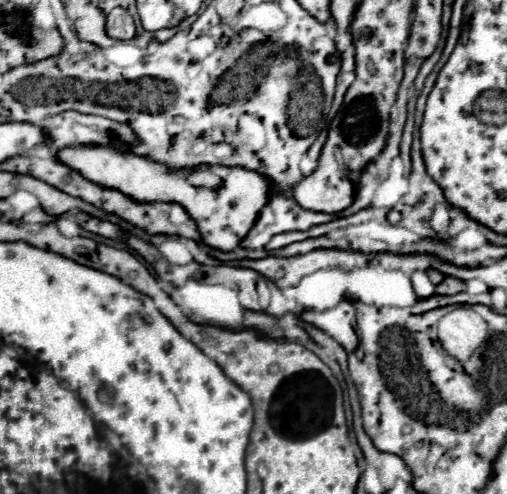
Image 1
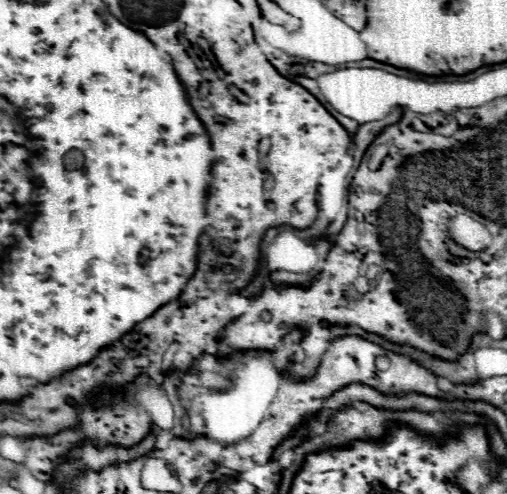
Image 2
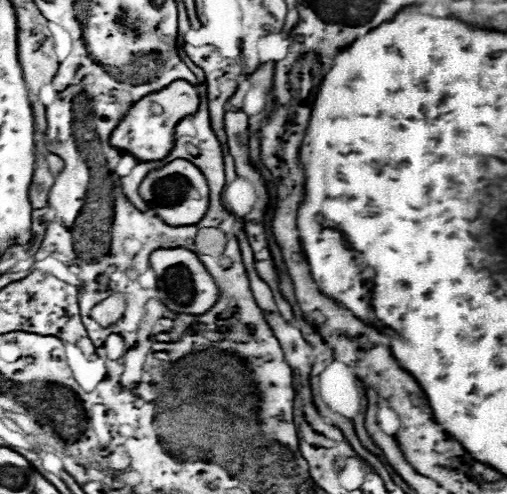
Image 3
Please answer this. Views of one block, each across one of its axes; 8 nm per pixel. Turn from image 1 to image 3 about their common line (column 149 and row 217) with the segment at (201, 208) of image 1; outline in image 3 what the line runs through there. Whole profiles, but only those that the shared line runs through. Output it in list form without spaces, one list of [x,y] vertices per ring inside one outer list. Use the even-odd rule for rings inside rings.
[[[172,160],[166,166],[152,170],[138,186],[142,200],[152,202],[156,216],[168,226],[190,226],[198,224],[208,210],[208,184],[204,174],[188,160]],[[168,188],[168,190],[166,190]]]

